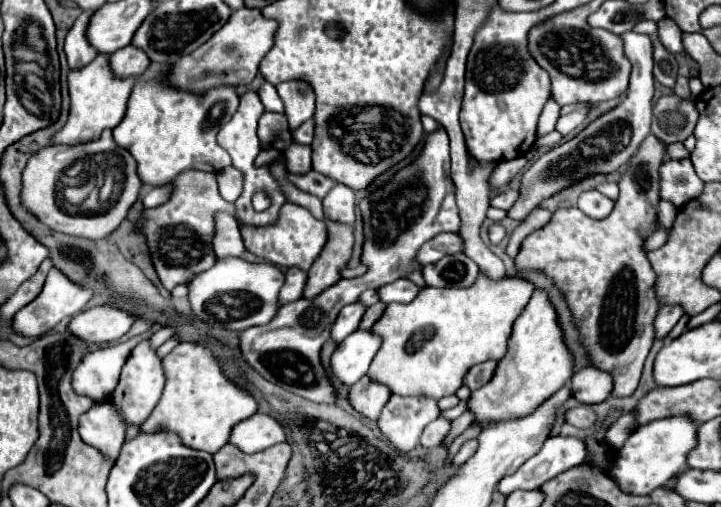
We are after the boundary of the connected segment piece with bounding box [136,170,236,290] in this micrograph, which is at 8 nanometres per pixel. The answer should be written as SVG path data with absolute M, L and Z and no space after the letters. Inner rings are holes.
M188 170L176 176L170 198L156 208L142 210L142 216L136 222L136 230L146 238L150 260L166 290L172 290L178 284L186 284L196 274L216 264L216 254L212 248L216 234L216 212L228 212L236 218L236 206L226 202L218 192L216 174L200 170Z

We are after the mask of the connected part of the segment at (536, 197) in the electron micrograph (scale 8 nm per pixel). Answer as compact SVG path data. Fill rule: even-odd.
M634 30L620 34L620 38L624 40L624 54L632 64L628 98L622 104L618 104L614 110L610 110L608 114L594 120L590 126L586 126L578 136L574 136L566 144L560 144L560 146L548 150L522 174L520 198L508 210L510 218L524 220L532 208L538 208L550 196L570 188L572 184L576 184L592 174L610 174L610 172L620 170L638 152L640 144L650 134L652 96L654 96L652 40L648 40L648 36L638 34Z

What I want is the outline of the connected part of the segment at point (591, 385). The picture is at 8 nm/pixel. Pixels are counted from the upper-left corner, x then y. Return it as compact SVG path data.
M582 368L570 378L572 396L580 404L596 404L608 398L612 390L612 378L608 372L602 372L598 368Z

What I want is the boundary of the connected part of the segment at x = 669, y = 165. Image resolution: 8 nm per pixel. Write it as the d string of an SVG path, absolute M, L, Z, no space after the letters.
M690 158L666 160L660 166L660 200L682 208L692 198L700 196L704 182L698 178Z

